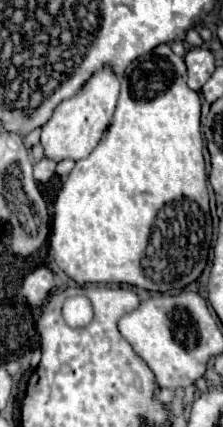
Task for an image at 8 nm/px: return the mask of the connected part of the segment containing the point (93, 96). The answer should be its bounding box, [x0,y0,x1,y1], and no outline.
[40,68,120,162]

